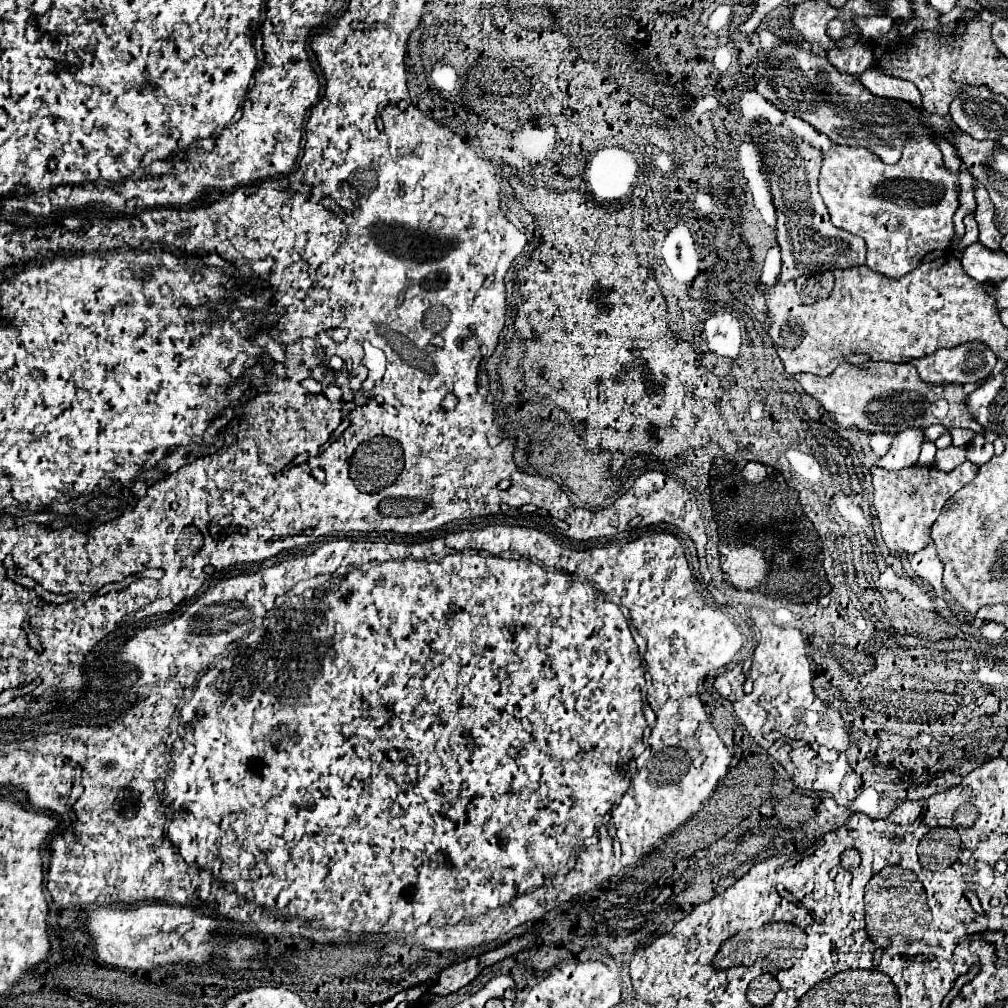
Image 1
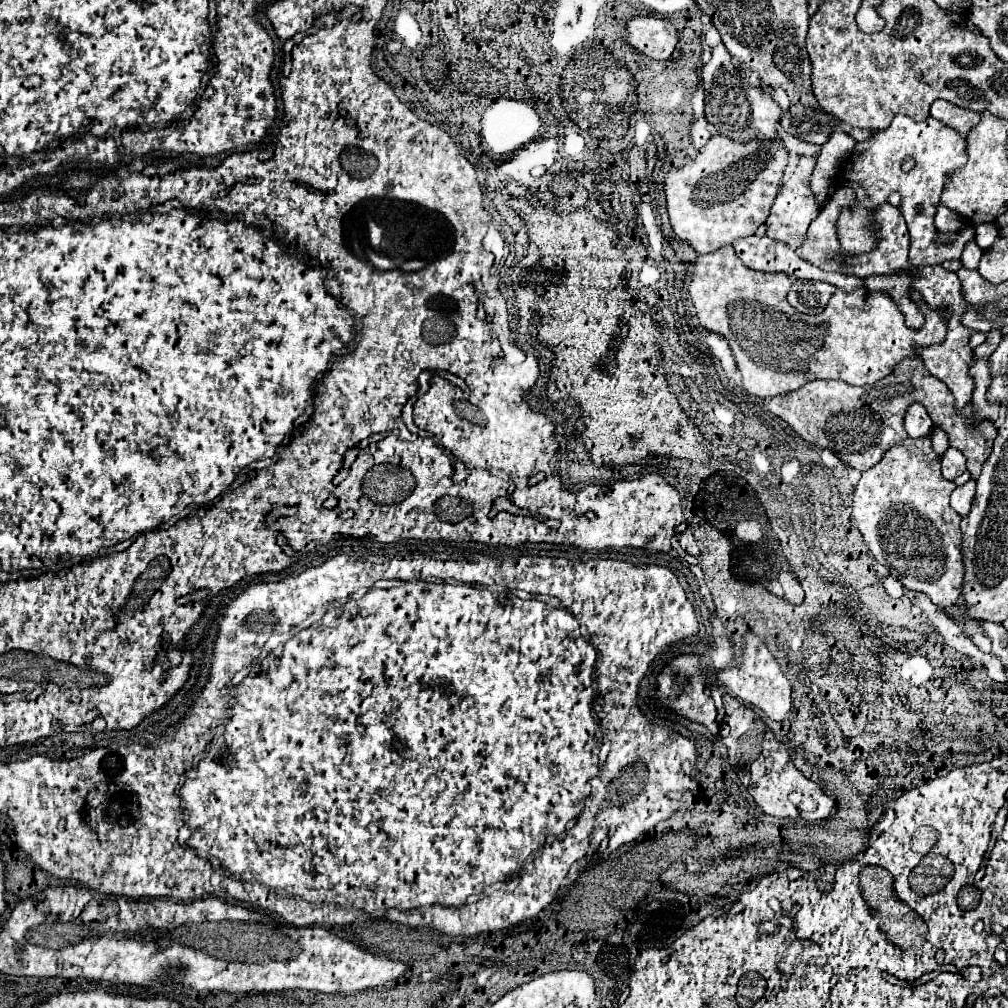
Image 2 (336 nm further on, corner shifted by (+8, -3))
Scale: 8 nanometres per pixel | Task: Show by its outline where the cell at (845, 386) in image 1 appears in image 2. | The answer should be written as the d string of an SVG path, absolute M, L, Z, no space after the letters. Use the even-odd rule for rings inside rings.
M905 358L903 362L899 362L899 366L895 366L895 370L889 376L871 386L857 388L839 380L815 380L807 382L795 392L771 398L767 406L775 416L793 426L793 430L801 438L809 440L811 444L833 450L845 464L863 472L875 466L891 446L907 438L903 418L907 408L915 402L923 404L933 424L949 434L951 446L965 454L967 470L971 472L971 478L977 480L981 464L989 458L993 440L997 438L997 428L989 420L975 422L971 402L967 402L963 410L955 412L955 400L951 398L949 388L943 386L939 378L931 376L929 370L923 366L923 360L919 358ZM857 418L861 418L863 422L867 420L867 430L855 424Z

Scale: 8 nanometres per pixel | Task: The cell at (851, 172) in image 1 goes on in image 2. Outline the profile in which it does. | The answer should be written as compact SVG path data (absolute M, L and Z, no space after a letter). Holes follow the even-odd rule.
M899 114L893 118L889 128L877 132L873 130L871 138L855 144L853 152L849 154L845 166L839 172L839 184L851 188L857 196L857 200L851 206L843 208L837 218L837 238L843 252L859 256L875 250L879 242L879 230L873 228L873 216L877 208L887 202L889 194L899 192L899 210L913 238L913 254L909 256L909 262L913 266L933 266L943 264L945 260L959 260L965 250L965 244L973 240L973 228L965 226L963 230L959 230L959 238L955 238L951 246L935 246L935 234L939 234L939 230L935 228L935 212L953 170L959 170L965 164L965 140L953 128L947 128L931 116L923 122L915 122ZM905 158L915 160L915 166L909 172L901 170Z

